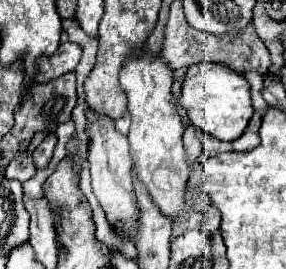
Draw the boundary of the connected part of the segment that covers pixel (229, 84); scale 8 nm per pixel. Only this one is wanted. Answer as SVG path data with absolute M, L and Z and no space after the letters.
M212 61L196 63L188 69L188 73L184 77L184 85L182 85L180 103L186 109L190 121L198 129L210 133L212 137L216 137L220 141L238 139L244 133L244 129L254 113L248 81L242 75L238 75L236 71L228 69L226 65L212 63Z

